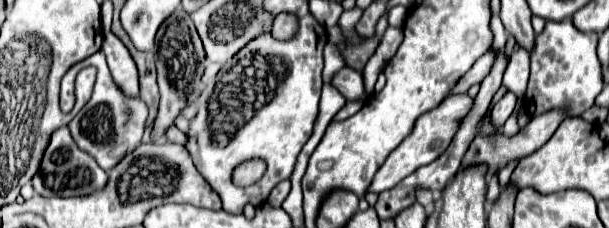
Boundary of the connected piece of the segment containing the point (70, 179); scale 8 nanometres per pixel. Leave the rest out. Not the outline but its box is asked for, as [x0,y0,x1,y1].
[32,126,108,198]

